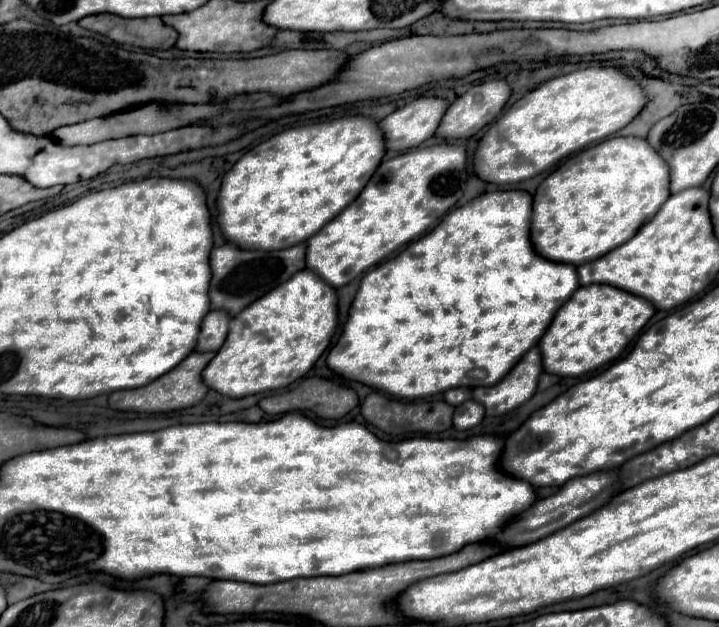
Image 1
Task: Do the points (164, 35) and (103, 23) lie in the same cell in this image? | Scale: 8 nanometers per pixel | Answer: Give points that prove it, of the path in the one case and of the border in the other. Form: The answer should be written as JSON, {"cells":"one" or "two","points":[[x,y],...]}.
{"cells":"one","points":[[134,28]]}

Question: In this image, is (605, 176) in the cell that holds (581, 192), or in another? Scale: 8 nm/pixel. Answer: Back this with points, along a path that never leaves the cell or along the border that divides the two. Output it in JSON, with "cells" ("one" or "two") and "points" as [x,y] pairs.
{"cells":"one","points":[[590,178]]}

